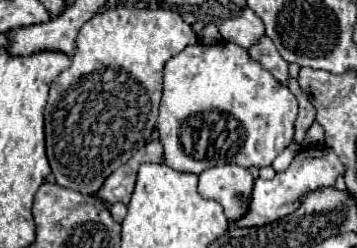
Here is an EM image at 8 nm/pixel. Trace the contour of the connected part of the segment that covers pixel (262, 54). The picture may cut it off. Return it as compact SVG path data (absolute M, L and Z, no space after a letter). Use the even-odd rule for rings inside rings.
M262 38L260 42L256 42L250 50L250 56L260 62L270 74L274 74L274 78L278 78L278 82L282 82L282 86L288 86L288 62L282 60L282 56L278 54L276 46L272 44L270 38Z

